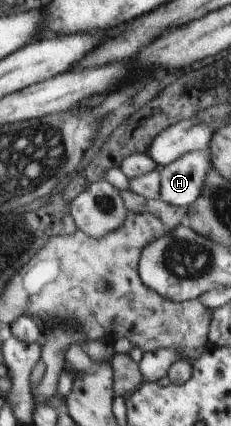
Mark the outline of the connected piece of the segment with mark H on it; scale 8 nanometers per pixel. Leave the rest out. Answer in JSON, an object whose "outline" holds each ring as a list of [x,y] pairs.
{"outline":[[[188,152],[180,155],[175,161],[158,169],[159,199],[169,205],[187,209],[202,194],[207,172],[211,169],[210,158],[202,153]]]}

